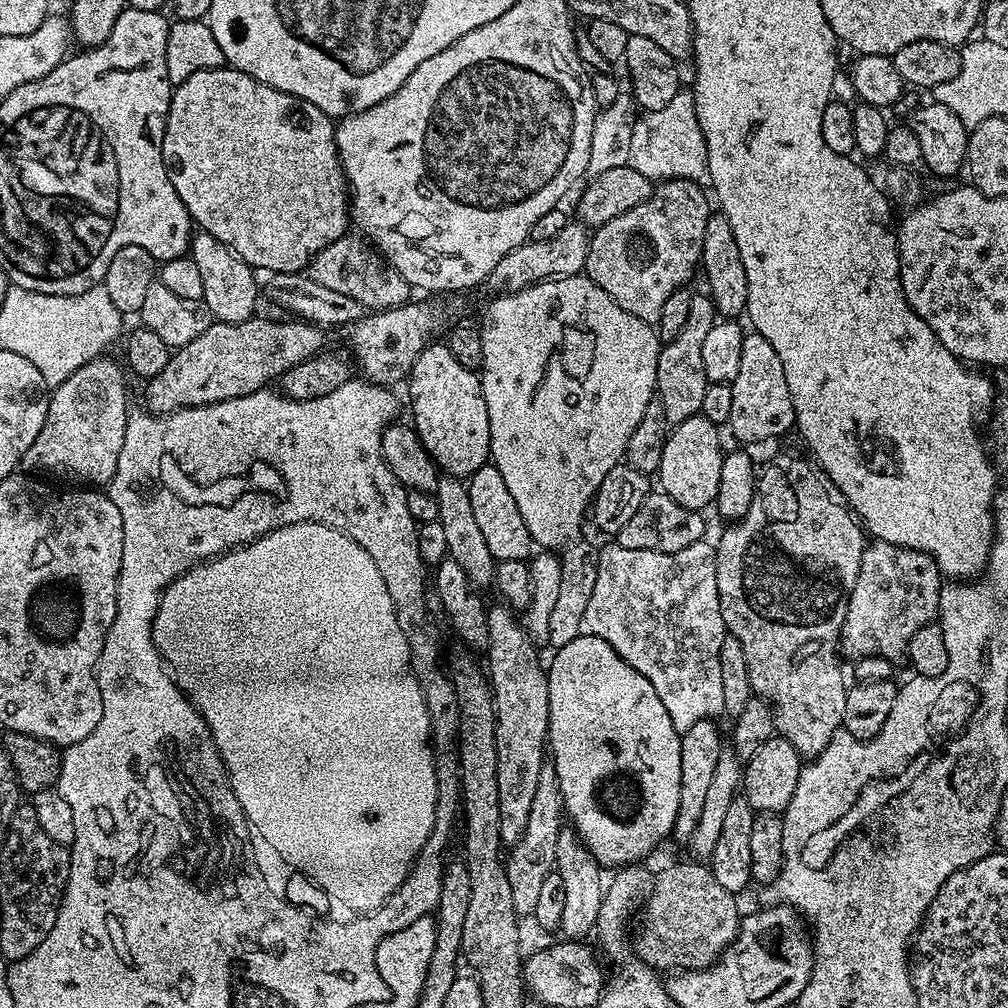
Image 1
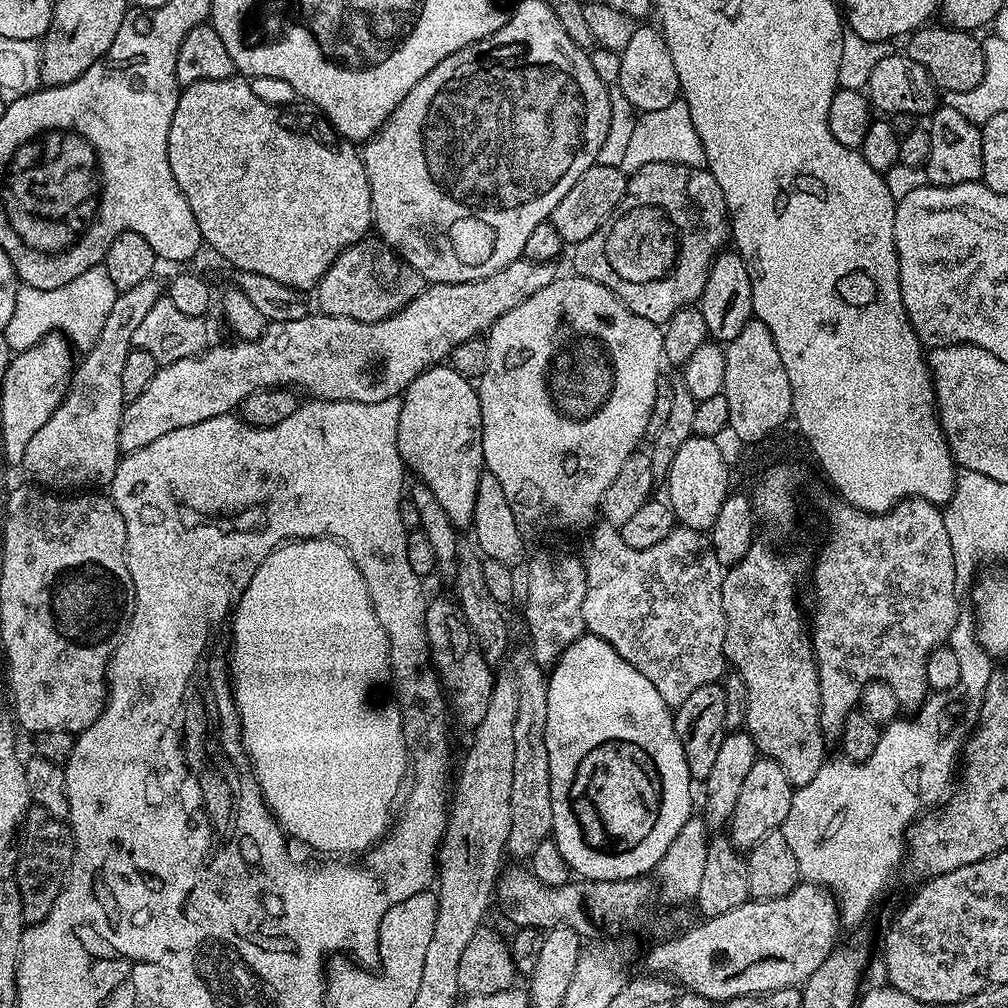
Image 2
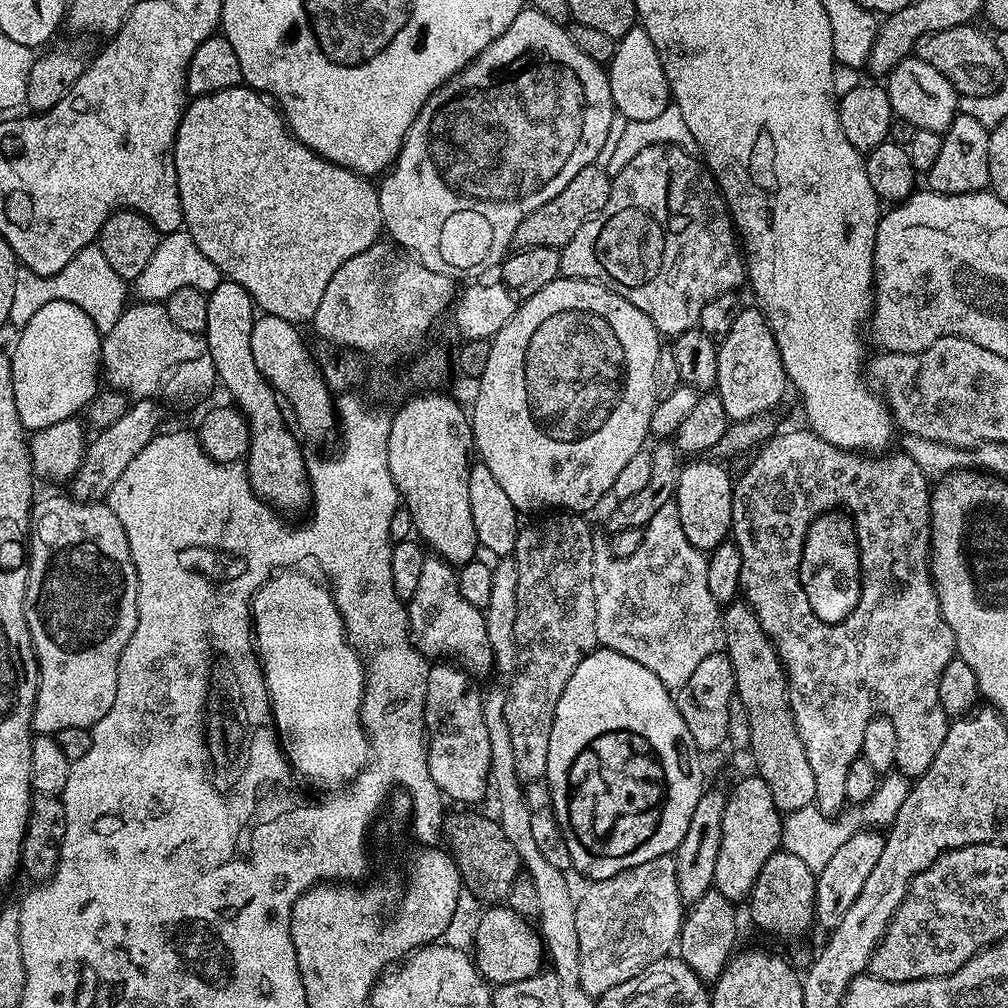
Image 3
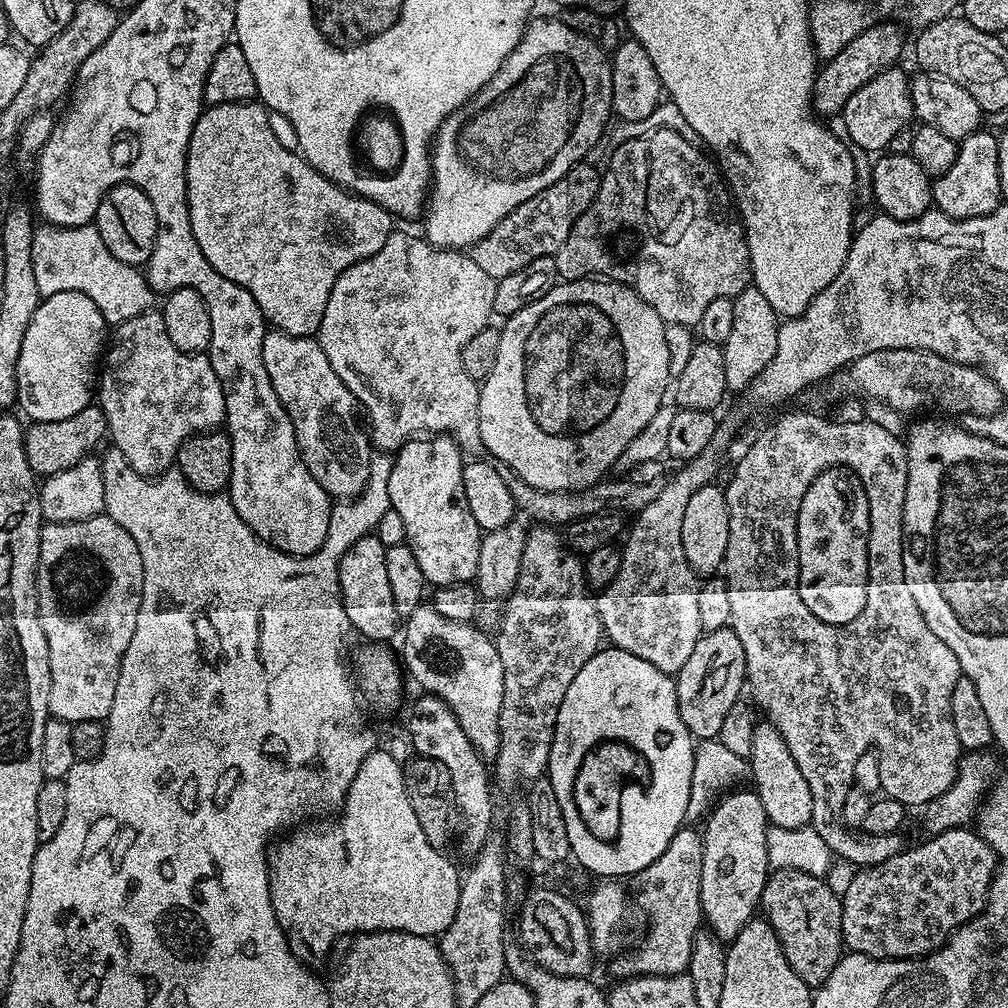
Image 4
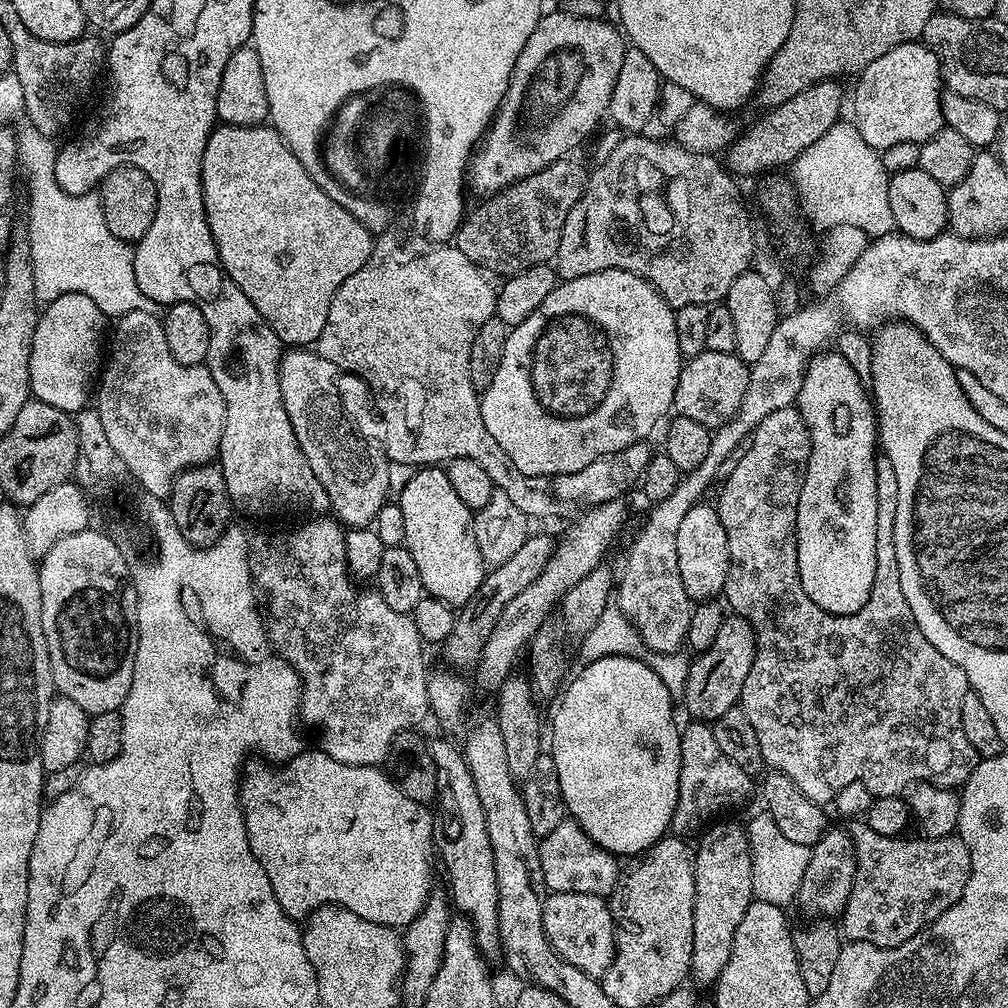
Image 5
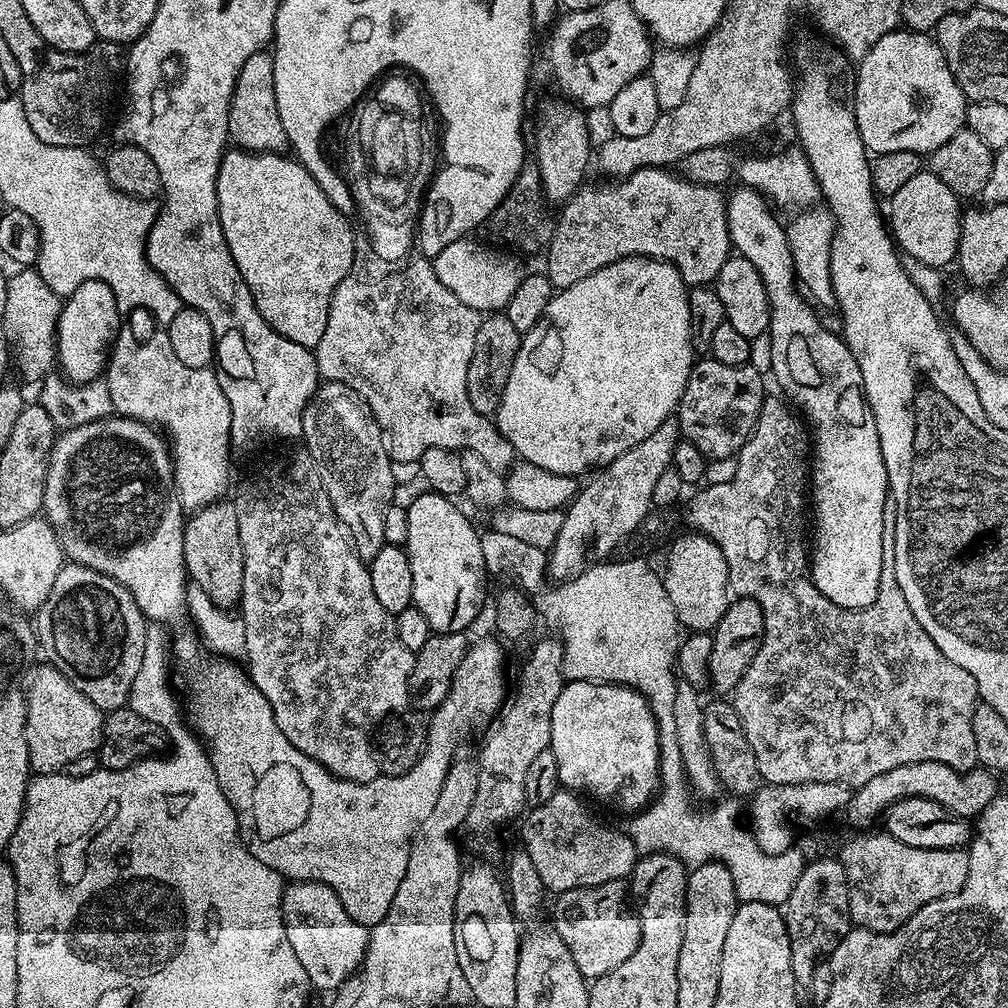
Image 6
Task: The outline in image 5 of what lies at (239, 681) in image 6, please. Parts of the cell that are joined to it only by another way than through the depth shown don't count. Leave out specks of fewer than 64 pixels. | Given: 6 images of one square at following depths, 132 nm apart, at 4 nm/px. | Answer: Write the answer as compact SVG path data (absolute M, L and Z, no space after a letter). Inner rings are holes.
M302 750L299 752L293 760L283 761L279 766L273 766L268 762L260 762L264 764L252 764L249 763L247 767L243 769L242 779L238 785L240 790L240 808L244 811L244 821L246 822L246 834L248 835L248 841L250 842L250 850L254 854L254 858L258 858L258 862L266 870L266 878L270 878L270 886L274 886L274 898L278 898L278 904L282 906L282 910L287 916L294 921L304 922L307 921L308 917L316 911L317 908L323 906L323 904L336 904L340 908L350 910L354 914L358 914L362 918L366 918L370 922L378 922L379 924L385 924L391 928L397 930L403 930L408 927L409 924L414 922L414 918L418 918L418 914L423 912L424 904L428 900L428 897L432 895L434 891L434 885L432 885L432 856L434 860L434 816L427 812L425 805L421 801L415 800L412 796L407 796L403 788L400 787L399 783L391 775L388 776L379 767L371 768L370 766L350 766L349 764L343 764L338 762L334 758L330 758L324 752L319 750Z

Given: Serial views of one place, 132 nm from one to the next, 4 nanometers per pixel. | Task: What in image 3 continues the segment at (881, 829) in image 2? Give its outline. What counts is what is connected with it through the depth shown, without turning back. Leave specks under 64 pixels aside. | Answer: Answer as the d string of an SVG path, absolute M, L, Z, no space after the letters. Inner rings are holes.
M888 774L877 783L869 800L865 800L863 804L849 807L837 816L828 816L822 809L815 806L787 813L783 817L784 825L780 835L782 848L790 854L794 854L795 857L802 858L802 861L806 862L806 866L813 870L824 868L826 862L830 862L830 858L834 858L838 846L842 846L842 842L846 842L846 838L850 838L855 832L861 831L865 826L891 825L893 818L898 814L898 806L902 806L902 802L906 798L909 787L909 777L903 774Z

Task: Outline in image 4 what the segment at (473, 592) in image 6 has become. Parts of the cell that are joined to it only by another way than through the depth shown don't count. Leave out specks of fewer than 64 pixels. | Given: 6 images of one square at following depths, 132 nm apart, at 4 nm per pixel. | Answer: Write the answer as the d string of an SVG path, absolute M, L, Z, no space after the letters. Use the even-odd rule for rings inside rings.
M424 434L419 438L407 440L392 456L390 470L390 502L406 525L406 543L414 550L418 566L422 569L429 585L466 584L476 579L478 570L478 550L481 531L470 506L466 506L466 490L462 490L462 470L466 456L455 440L447 434Z

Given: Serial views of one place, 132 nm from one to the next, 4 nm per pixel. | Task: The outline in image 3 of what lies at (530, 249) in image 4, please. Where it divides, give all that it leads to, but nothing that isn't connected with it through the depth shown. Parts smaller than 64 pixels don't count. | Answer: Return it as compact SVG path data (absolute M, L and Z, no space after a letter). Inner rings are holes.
M597 163L578 170L578 174L570 178L570 183L566 185L566 190L562 190L562 194L554 194L550 202L542 202L542 206L538 206L534 214L526 214L526 218L518 222L518 230L514 230L512 239L513 245L517 249L537 248L538 246L565 248L570 238L578 234L578 226L582 226L595 212L602 210L602 206L606 206L610 198L611 185L612 176Z

